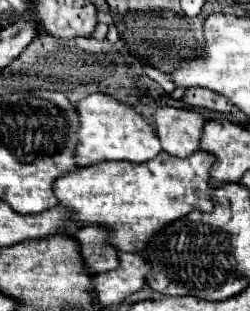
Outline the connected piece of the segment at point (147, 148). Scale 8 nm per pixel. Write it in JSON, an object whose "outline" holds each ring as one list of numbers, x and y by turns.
{"outline":[[94,93,76,103,78,113,78,143,76,143,76,167,88,167,100,161,130,161,144,163,156,157,162,147,154,129,134,113,130,105,120,103,112,95]]}

